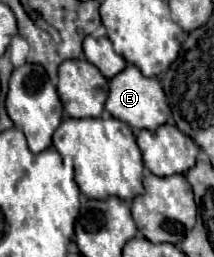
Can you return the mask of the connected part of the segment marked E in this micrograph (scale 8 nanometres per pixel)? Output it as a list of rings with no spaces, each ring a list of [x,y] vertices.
[[[129,64],[121,74],[117,74],[117,78],[109,82],[109,98],[105,102],[105,110],[135,130],[155,130],[169,118],[169,104],[159,80],[145,78],[133,64]]]

